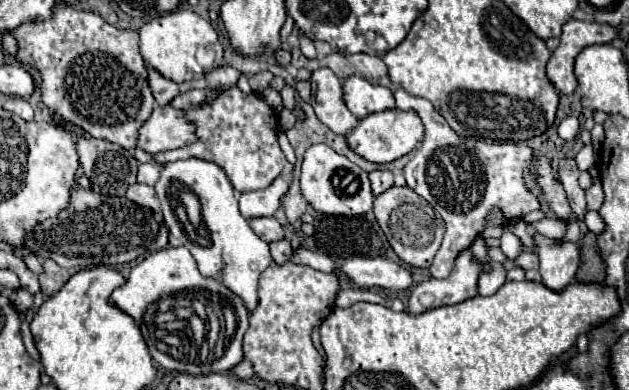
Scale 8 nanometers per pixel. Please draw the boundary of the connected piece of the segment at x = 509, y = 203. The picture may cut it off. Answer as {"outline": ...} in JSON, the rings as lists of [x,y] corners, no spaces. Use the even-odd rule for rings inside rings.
{"outline":[[[403,89],[395,93],[397,109],[401,111],[417,111],[425,125],[425,137],[417,151],[413,153],[411,161],[405,165],[403,173],[407,185],[425,197],[431,207],[443,217],[445,221],[445,237],[435,255],[433,265],[429,267],[435,279],[445,279],[453,271],[453,263],[457,255],[471,247],[471,243],[483,233],[487,225],[487,217],[493,209],[499,209],[503,221],[515,221],[523,215],[537,211],[541,207],[539,197],[525,185],[525,171],[531,169],[535,151],[527,143],[513,143],[513,141],[492,141],[489,139],[475,139],[475,137],[459,137],[443,119],[443,115],[427,101],[415,95],[409,95]]]}

